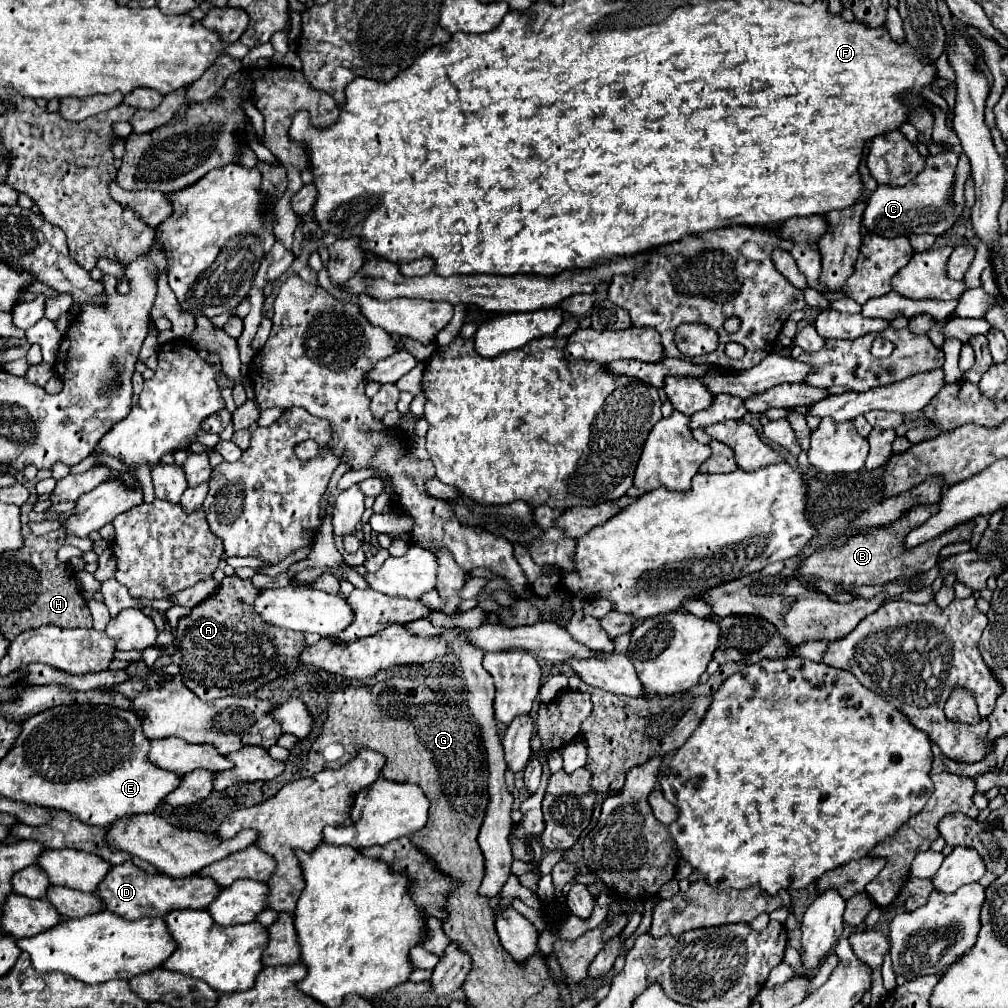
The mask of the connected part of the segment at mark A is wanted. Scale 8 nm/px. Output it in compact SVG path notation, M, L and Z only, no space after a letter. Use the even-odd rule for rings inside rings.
M238 575L224 577L220 587L208 599L198 603L188 615L182 617L182 621L178 621L178 627L174 633L176 651L172 655L158 659L156 663L162 667L170 663L178 665L184 685L192 693L196 693L202 701L212 701L226 695L254 695L266 683L282 675L290 675L298 667L296 657L306 649L304 635L298 631L280 629L260 621L260 617L256 617L254 613L254 597L258 593L260 591L252 585L250 579L240 579Z

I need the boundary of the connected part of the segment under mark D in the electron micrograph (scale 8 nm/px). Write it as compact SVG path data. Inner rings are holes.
M130 861L122 865L114 865L106 877L100 881L96 895L106 911L112 911L124 919L142 919L142 917L164 917L174 909L204 909L214 901L220 887L210 877L190 875L190 877L168 877L168 875L152 875Z

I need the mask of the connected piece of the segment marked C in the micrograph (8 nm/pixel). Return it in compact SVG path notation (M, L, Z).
M918 141L915 146L918 152L926 157L924 171L918 173L904 187L878 185L862 215L862 227L866 233L874 233L882 237L900 237L900 235L914 235L914 233L942 235L954 225L956 221L954 209L946 207L946 199L952 189L958 155L954 151L942 151L938 155L930 155L924 144Z

